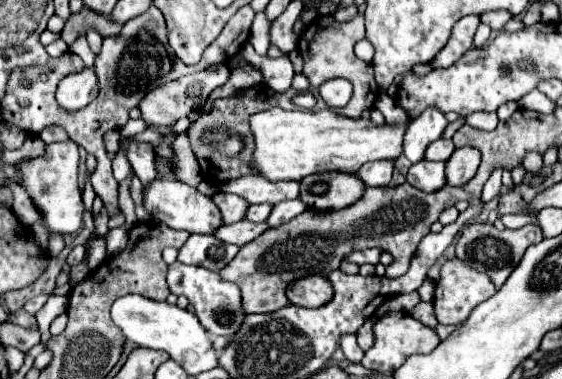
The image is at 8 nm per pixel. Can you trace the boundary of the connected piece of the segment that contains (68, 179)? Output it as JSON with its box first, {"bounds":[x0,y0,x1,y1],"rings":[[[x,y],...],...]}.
{"bounds":[16,141,84,251],"rings":[[[74,141],[64,143],[50,143],[46,145],[46,153],[34,159],[26,159],[16,163],[22,179],[22,189],[30,195],[32,203],[42,215],[42,221],[36,221],[30,225],[30,233],[34,243],[44,251],[48,249],[48,239],[52,233],[72,233],[74,229],[80,229],[84,213],[82,191],[78,185],[78,145]]]}

